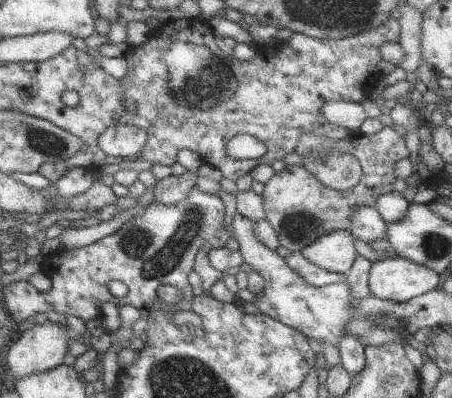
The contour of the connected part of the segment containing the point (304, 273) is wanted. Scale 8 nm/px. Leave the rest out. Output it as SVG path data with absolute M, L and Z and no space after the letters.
M292 252L285 257L285 264L290 271L294 271L307 286L319 288L327 285L336 285L344 281L343 274L321 270L311 263L304 261L299 252Z

